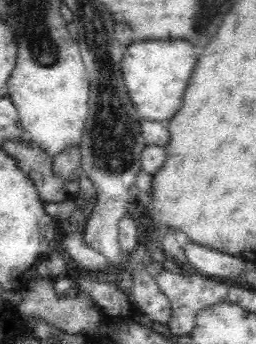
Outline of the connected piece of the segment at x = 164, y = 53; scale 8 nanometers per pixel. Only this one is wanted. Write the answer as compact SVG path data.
M183 39L137 41L123 50L121 71L128 96L143 118L166 123L181 107L187 81L197 63L193 45Z

